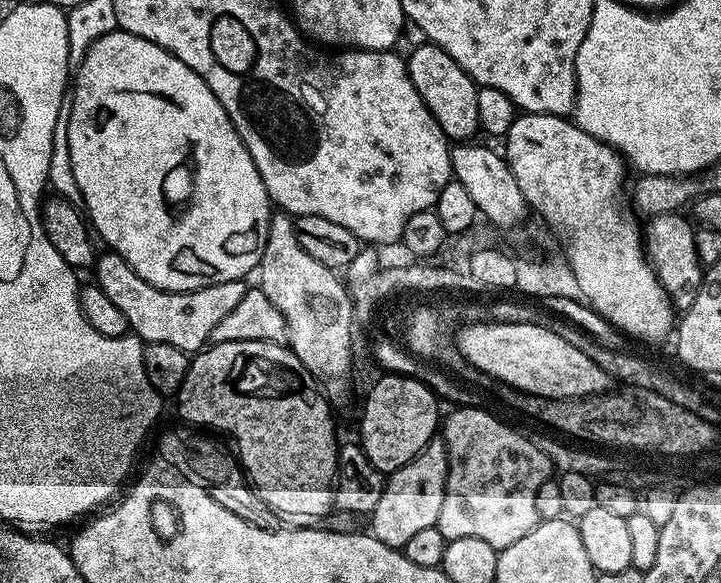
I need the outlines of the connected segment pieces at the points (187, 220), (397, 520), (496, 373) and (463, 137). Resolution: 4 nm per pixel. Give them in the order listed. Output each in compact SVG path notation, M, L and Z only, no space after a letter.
M115 30L106 33L98 38L89 47L83 60L80 61L74 72L74 87L71 89L70 95L73 98L73 108L69 120L69 150L70 150L70 166L73 167L73 174L78 189L81 190L81 196L84 199L82 205L83 211L86 213L87 219L90 221L91 227L94 229L95 235L105 240L107 247L111 251L119 254L131 268L139 274L146 282L150 282L154 286L158 286L167 292L193 292L199 288L206 286L214 286L218 282L230 282L231 280L244 280L247 272L259 265L262 258L262 250L266 246L266 238L268 237L268 218L270 215L270 201L268 191L262 182L262 178L258 174L258 166L254 166L254 158L250 158L250 150L246 150L246 146L242 142L242 138L238 134L238 130L230 122L230 118L226 114L226 110L222 106L222 102L218 102L218 98L210 90L210 86L206 86L206 82L198 74L194 74L194 70L190 70L190 66L186 66L186 62L182 62L178 58L174 58L174 54L170 54L162 46L158 46L154 42L150 42L146 38L138 38L129 32L121 32Z
M434 438L409 464L387 477L382 498L378 498L378 506L370 513L370 534L378 538L378 542L386 542L386 546L403 550L406 542L414 538L414 534L419 534L427 528L434 528L438 522L438 514L442 514L442 498L446 494L447 477L448 451L443 439Z
M465 323L460 333L455 333L454 339L457 342L457 348L478 370L486 373L493 381L501 380L504 384L509 384L510 389L517 393L528 393L531 396L544 397L547 400L574 400L585 396L598 396L609 391L610 377L605 370L602 370L598 364L590 357L587 357L578 346L570 345L565 339L558 337L551 330L534 324L496 324L496 323Z
M431 42L413 47L407 53L406 63L410 82L414 82L414 90L418 90L422 102L426 102L430 114L434 114L438 126L442 126L449 141L471 141L475 137L472 135L480 132L478 94L476 93L478 86L466 74L466 70L462 70L462 66L458 66L458 62L454 62L454 58L446 54L446 50L442 50Z

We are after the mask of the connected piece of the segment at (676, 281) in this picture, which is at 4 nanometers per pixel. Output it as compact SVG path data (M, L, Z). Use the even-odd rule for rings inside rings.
M667 212L651 217L646 224L646 255L656 271L660 284L666 290L673 309L686 310L694 306L700 284L704 280L705 269L698 258L696 249L696 228L687 215Z

